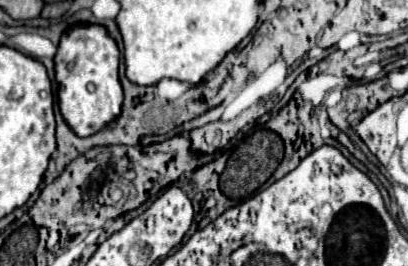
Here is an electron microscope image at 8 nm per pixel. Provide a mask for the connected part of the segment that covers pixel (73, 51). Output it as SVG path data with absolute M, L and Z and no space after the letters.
M101 25L71 27L59 43L55 55L59 111L67 125L79 135L89 137L107 127L121 113L123 89L119 83L119 49Z

